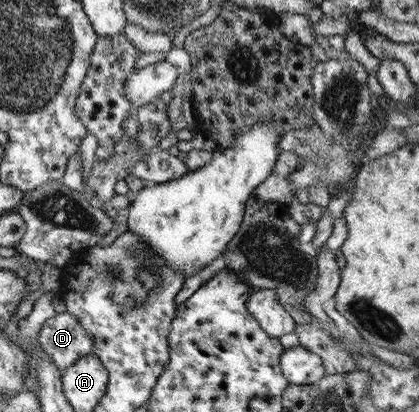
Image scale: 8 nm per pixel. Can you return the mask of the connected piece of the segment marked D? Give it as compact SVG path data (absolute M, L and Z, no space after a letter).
M66 311L48 318L37 332L37 338L42 351L52 359L58 372L92 351L90 333L78 324L73 313Z

